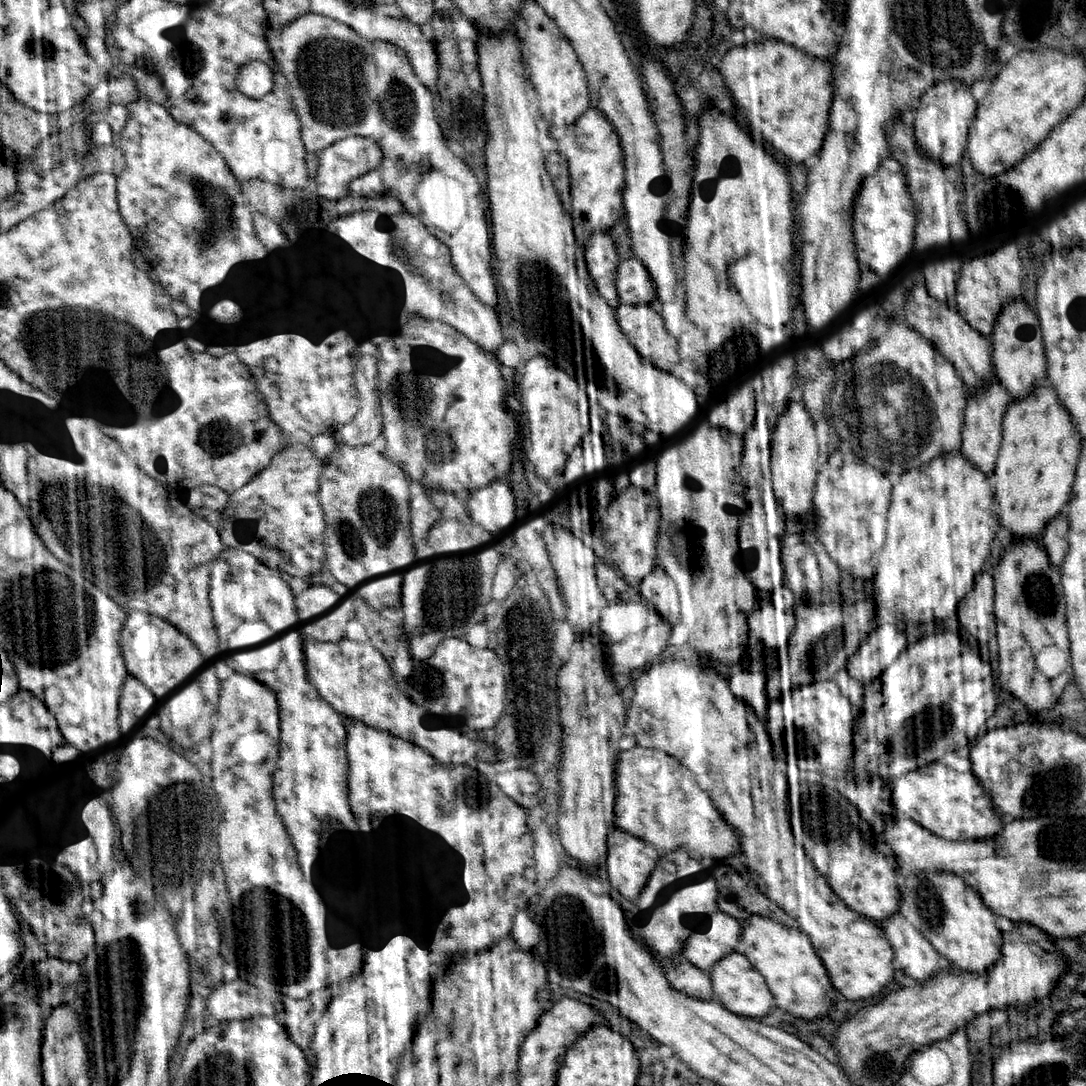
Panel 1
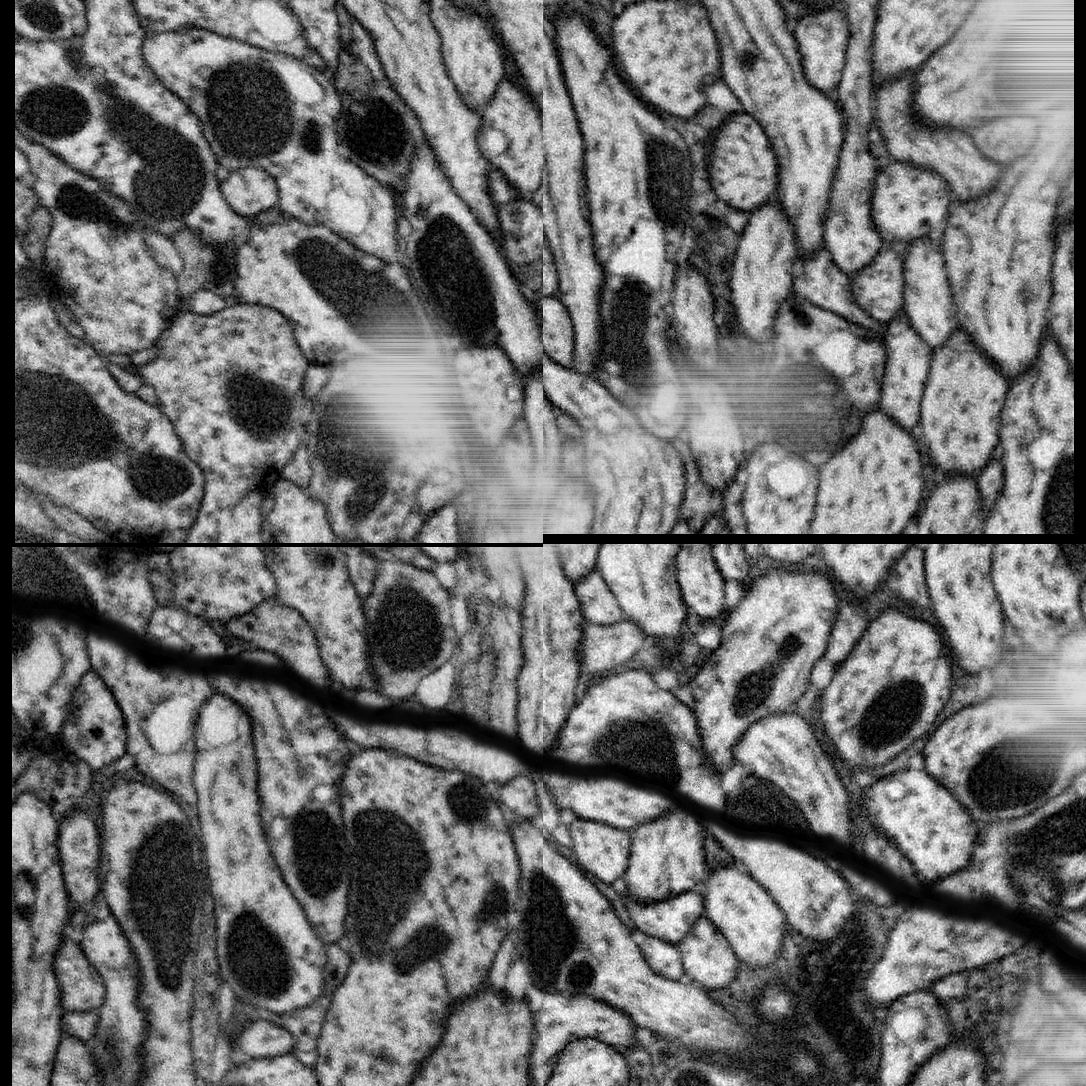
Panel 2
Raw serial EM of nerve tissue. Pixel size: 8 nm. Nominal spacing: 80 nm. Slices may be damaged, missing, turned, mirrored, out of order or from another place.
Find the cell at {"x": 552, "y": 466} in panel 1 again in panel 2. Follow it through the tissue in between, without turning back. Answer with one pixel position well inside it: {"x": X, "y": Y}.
{"x": 491, "y": 389}

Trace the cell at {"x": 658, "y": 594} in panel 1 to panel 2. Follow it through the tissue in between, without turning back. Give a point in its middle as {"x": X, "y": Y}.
{"x": 599, "y": 604}

